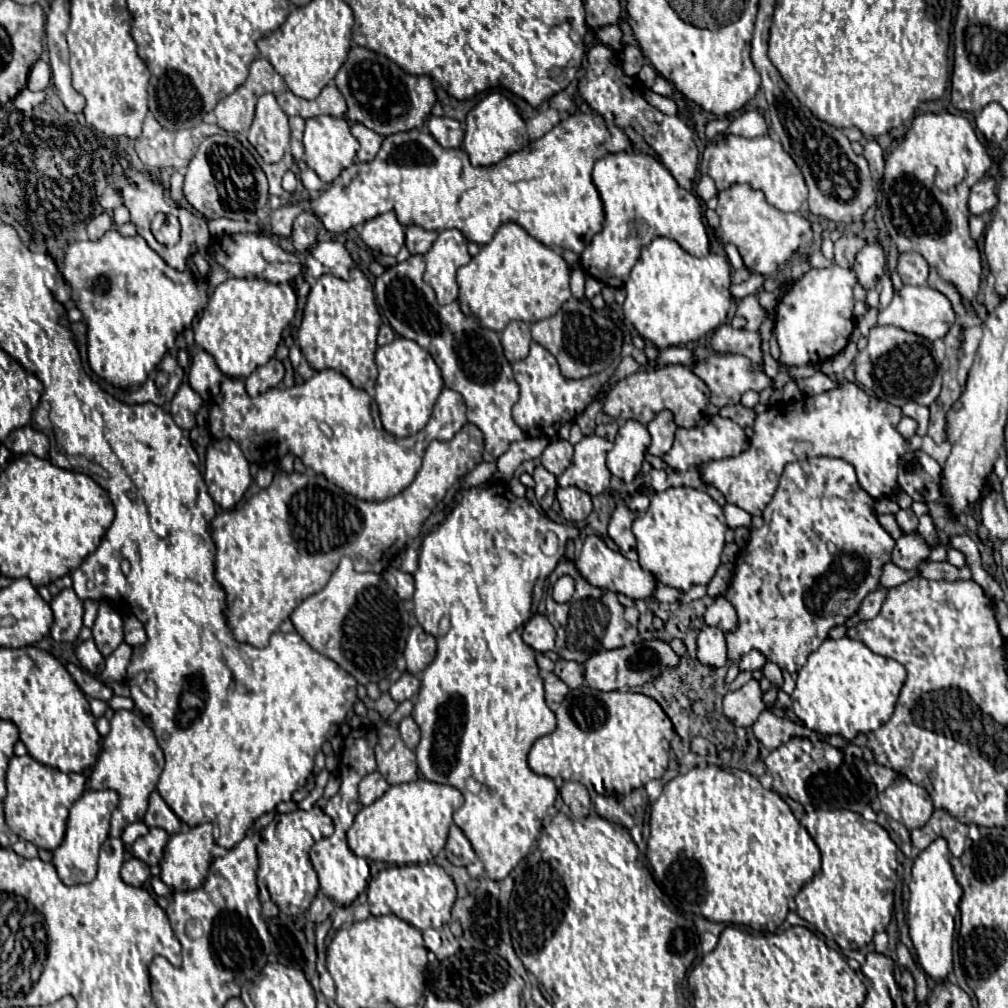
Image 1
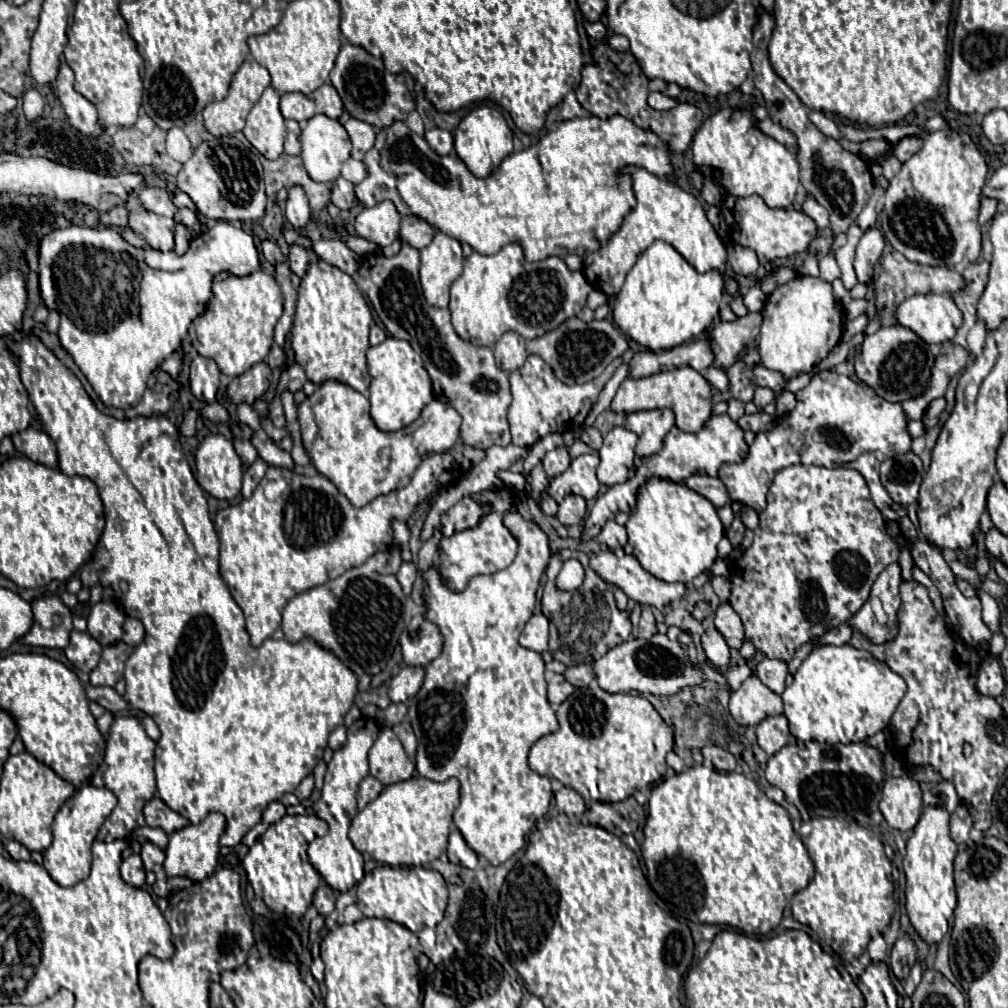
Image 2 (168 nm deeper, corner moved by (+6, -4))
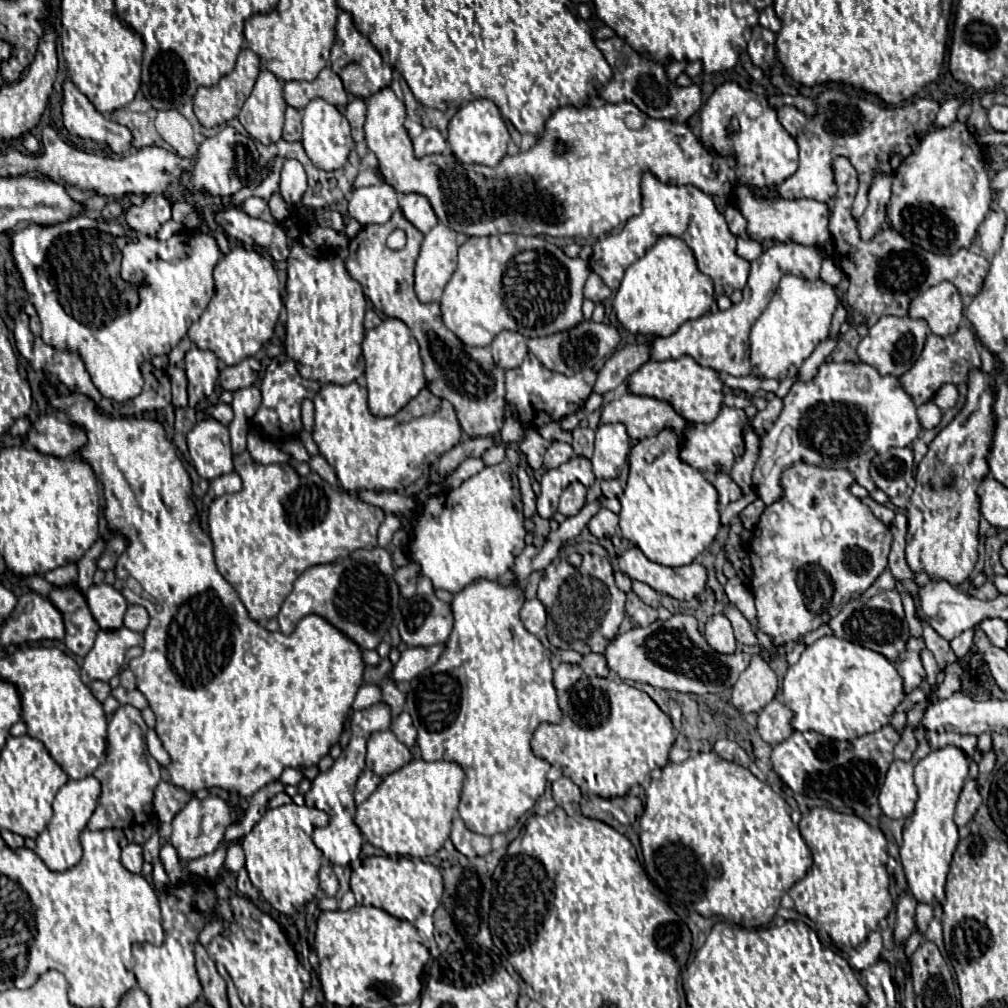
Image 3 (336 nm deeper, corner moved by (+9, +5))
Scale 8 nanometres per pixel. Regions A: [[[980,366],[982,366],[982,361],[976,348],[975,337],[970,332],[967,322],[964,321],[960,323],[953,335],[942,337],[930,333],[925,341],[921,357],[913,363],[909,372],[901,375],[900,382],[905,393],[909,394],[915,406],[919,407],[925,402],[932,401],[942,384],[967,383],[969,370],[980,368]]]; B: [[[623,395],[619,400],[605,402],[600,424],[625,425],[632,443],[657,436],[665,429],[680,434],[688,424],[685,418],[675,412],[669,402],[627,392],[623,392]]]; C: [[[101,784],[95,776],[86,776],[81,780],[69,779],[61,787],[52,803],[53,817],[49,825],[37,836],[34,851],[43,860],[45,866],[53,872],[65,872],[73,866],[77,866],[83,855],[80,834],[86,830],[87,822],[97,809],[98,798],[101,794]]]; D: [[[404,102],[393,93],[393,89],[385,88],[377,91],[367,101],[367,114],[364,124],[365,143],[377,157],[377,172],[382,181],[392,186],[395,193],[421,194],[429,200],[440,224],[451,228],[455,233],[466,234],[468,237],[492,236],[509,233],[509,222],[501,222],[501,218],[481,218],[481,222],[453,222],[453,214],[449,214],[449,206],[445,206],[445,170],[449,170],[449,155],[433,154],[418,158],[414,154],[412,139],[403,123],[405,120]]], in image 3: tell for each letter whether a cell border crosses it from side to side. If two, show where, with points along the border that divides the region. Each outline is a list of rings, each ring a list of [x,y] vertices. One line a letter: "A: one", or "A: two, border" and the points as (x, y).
A: one
B: one
C: one
D: one

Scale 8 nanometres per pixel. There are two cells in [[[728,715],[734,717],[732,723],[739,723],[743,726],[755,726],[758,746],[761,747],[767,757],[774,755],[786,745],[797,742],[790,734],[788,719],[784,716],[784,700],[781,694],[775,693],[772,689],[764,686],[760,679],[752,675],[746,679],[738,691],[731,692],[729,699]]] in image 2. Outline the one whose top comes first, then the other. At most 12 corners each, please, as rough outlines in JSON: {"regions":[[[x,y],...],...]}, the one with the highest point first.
{"regions":[[[752,675],[731,692],[732,723],[783,715],[781,694]],[[784,714],[755,726],[767,757],[797,742]]]}

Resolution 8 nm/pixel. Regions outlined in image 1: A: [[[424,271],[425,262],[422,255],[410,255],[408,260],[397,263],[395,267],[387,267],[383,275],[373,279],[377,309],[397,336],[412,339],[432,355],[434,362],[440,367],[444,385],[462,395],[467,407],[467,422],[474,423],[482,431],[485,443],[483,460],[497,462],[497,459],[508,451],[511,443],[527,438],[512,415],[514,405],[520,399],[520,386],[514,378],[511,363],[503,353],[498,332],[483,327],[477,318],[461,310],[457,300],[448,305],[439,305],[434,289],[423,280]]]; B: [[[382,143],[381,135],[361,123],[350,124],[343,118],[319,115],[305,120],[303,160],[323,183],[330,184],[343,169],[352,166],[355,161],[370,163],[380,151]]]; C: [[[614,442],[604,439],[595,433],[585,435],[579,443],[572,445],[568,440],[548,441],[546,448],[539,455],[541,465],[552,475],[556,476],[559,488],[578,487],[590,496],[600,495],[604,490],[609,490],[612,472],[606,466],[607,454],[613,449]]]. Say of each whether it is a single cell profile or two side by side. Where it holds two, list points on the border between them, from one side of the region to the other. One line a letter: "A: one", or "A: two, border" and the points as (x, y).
A: one
B: two, border (350, 124), (351, 135), (358, 143), (357, 160)
C: two, border (573, 446), (571, 463), (558, 478)

